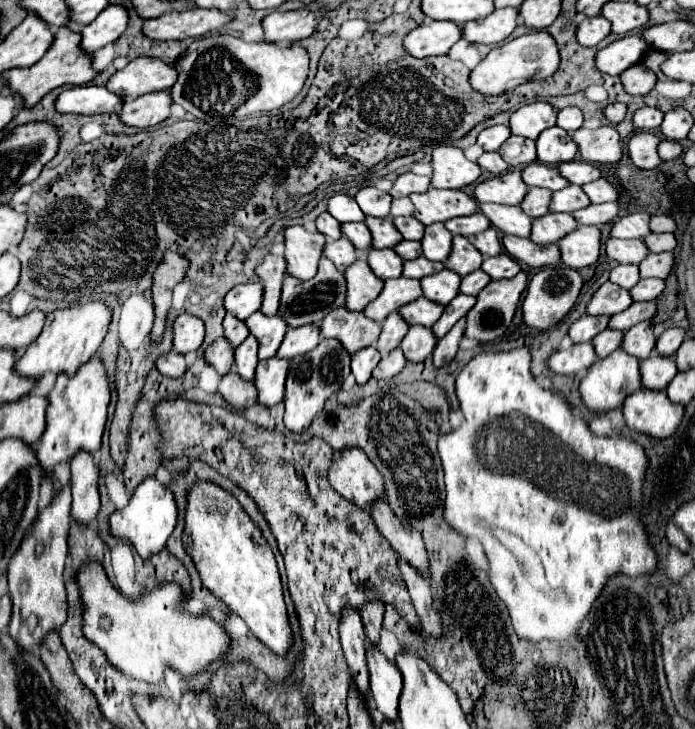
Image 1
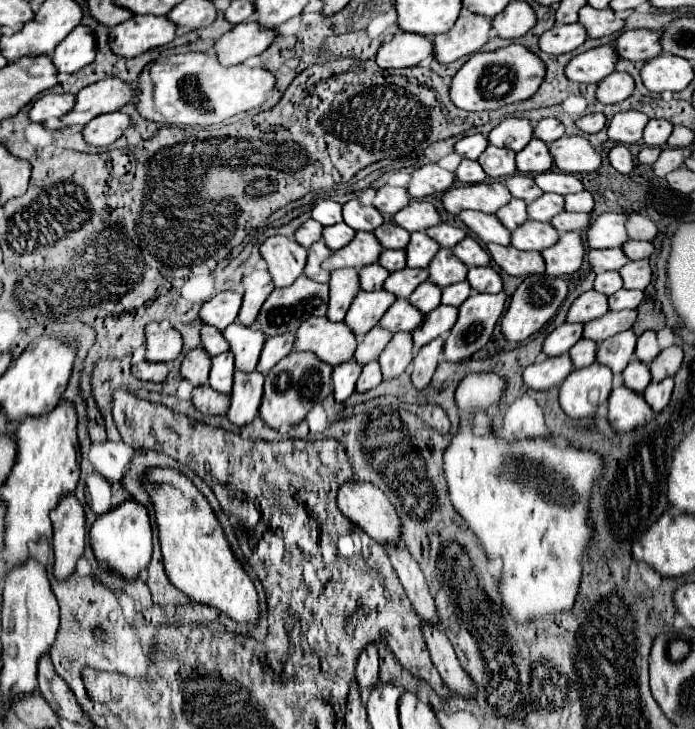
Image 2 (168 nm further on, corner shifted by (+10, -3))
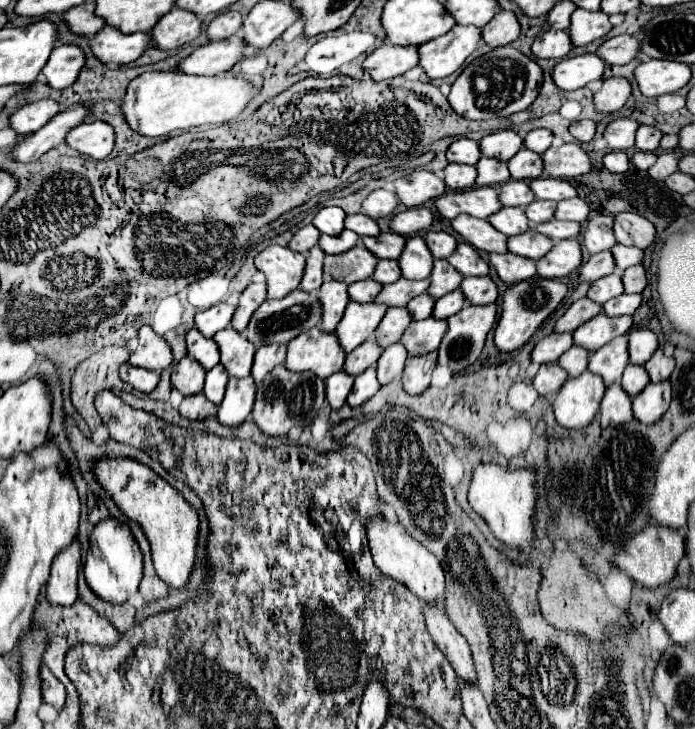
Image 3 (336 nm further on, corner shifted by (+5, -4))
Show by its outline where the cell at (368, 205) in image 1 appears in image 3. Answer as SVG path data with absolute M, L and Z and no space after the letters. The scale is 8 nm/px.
M353 214L345 218L345 228L353 230L359 236L379 236L379 226L365 214Z

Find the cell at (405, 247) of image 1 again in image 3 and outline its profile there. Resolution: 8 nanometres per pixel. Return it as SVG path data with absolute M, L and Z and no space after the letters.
M379 260L377 268L373 272L373 280L383 284L383 286L399 280L399 276L401 276L401 272L399 272L399 266L397 266L397 260Z

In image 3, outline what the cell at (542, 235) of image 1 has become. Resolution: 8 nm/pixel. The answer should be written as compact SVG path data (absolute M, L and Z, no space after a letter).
M527 230L527 232L523 232L523 234L511 236L511 238L507 240L507 250L509 250L511 254L525 256L525 258L531 258L531 260L543 258L551 248L553 248L551 238L547 238L547 236L543 236L543 234L537 234L537 232L533 232L533 230Z

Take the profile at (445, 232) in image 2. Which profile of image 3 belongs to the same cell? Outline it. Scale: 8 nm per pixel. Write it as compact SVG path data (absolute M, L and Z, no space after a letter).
M427 232L423 238L425 238L427 248L433 254L433 258L445 260L451 256L451 252L455 252L457 240L447 232Z

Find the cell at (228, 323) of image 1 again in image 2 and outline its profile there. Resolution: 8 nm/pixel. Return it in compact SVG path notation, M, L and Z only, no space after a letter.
M204 325L202 327L202 347L214 357L214 355L220 355L224 351L228 351L228 343L224 339L224 335L216 329L216 327L210 327L210 325Z

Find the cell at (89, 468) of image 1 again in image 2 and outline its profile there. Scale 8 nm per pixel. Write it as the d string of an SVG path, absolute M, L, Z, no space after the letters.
M70 493L50 513L50 519L54 527L52 537L52 547L56 555L54 571L60 579L64 579L74 571L76 559L84 553L84 535L86 535L84 505L80 505L76 495Z

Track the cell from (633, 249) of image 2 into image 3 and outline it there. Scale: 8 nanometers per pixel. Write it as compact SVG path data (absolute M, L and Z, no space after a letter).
M615 244L615 246L611 248L611 254L615 256L615 266L617 266L617 270L627 270L629 266L641 264L641 260L643 260L643 250L633 248L633 246Z

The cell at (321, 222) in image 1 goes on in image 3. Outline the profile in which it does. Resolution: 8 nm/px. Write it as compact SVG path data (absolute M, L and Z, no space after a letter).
M305 226L305 228L301 228L293 238L291 238L291 242L289 242L289 248L293 250L293 252L307 252L309 248L313 248L315 244L317 244L317 240L319 240L319 236L321 236L321 232L315 228L315 226Z

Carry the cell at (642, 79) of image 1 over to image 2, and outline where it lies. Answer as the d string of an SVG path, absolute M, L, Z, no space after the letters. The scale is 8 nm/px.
M614 71L614 73L610 73L606 79L602 79L598 83L596 95L598 95L598 99L602 103L610 103L612 105L612 103L628 99L632 95L632 91L634 91L634 79L632 79L632 75Z

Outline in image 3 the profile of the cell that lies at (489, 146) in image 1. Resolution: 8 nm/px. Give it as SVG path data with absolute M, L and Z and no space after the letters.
M469 138L455 140L447 148L447 160L449 162L457 162L457 164L477 164L479 158L481 158L479 144L473 142L473 140L469 140Z

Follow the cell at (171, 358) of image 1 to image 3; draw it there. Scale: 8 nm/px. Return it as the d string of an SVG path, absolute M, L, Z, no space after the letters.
M123 364L119 368L119 378L123 382L127 382L129 386L133 386L135 390L145 392L145 394L149 394L151 390L155 390L155 386L159 382L159 378L155 376L155 372L143 370L143 368L135 368L135 366L129 366L129 364Z

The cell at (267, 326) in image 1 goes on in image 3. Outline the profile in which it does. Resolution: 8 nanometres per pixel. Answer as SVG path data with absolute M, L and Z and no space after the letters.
M233 328L219 330L213 336L213 340L219 348L221 364L225 366L229 376L247 378L251 374L251 364L253 364L253 356L255 356L253 344L239 332L235 332Z

